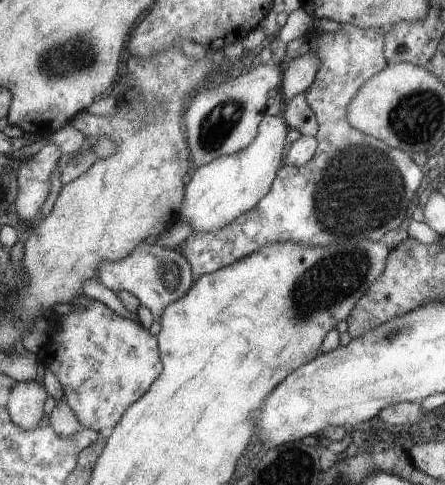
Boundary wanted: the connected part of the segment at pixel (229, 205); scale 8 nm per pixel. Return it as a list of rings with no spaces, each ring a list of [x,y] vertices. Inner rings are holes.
[[[265,113],[259,121],[256,137],[239,153],[218,156],[197,167],[184,187],[184,201],[176,222],[188,223],[195,232],[213,232],[254,207],[271,189],[282,159],[284,135],[286,127],[282,127],[280,113],[276,117]]]

